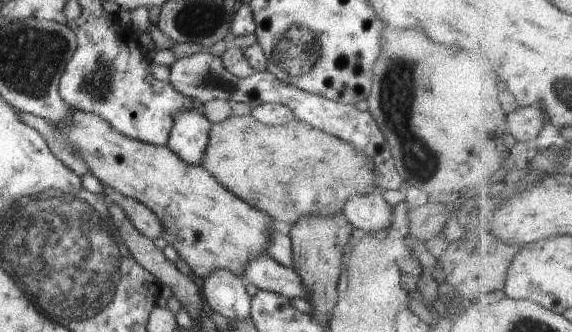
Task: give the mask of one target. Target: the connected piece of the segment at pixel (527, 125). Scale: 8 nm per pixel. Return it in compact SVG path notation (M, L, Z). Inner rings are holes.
M518 105L507 114L507 123L510 140L528 144L538 139L547 121L538 107Z

